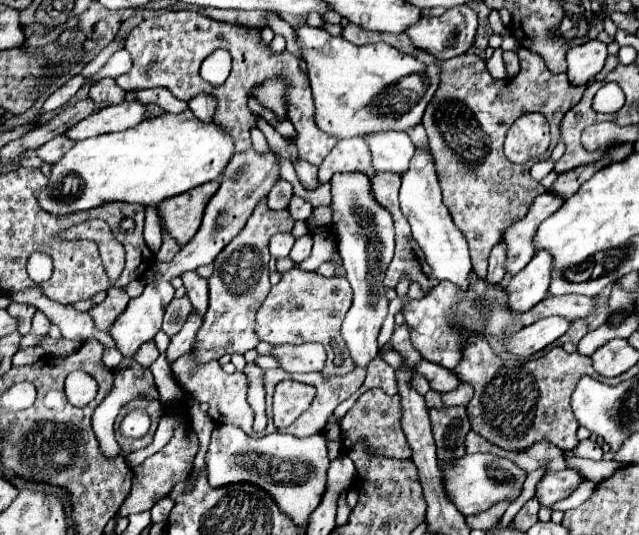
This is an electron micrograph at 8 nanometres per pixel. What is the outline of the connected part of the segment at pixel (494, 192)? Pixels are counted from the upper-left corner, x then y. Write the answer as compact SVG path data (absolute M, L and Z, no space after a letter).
M347 24L341 36L357 46L387 42L405 54L417 56L417 60L425 64L437 64L441 68L441 84L423 114L423 126L437 162L443 204L447 206L465 240L469 240L473 270L477 276L485 276L489 252L497 242L501 242L501 232L505 232L509 224L521 220L521 216L525 216L529 210L529 204L533 204L533 200L545 192L545 188L531 178L531 164L513 164L503 154L503 140L509 126L525 112L541 112L545 118L549 118L551 146L555 148L559 138L559 122L565 110L579 104L587 84L569 84L567 74L549 72L541 56L529 52L527 48L517 52L521 72L515 78L493 80L485 68L485 62L473 52L455 56L451 60L437 60L435 56L429 56L429 52L417 52L417 48L409 44L407 34L369 32L357 24Z

